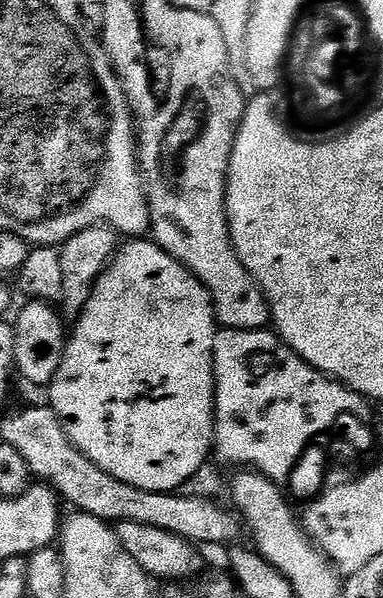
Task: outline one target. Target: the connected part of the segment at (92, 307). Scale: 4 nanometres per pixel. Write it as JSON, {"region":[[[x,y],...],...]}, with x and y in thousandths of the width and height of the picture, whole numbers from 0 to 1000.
{"region":[[[334,400],[305,415],[303,425],[282,438],[279,450],[240,477],[230,505],[209,528],[196,532],[183,562],[167,572],[162,614],[141,627],[133,644],[123,645],[123,676],[146,691],[162,707],[183,741],[235,768],[235,774],[256,774],[277,794],[298,794],[319,808],[339,808],[339,814],[360,814],[371,821],[405,824],[460,824],[488,803],[546,769],[559,751],[559,712],[564,707],[564,629],[554,619],[559,600],[559,567],[569,555],[564,523],[554,518],[554,495],[538,480],[470,436],[457,436],[444,425],[397,400]]]}

